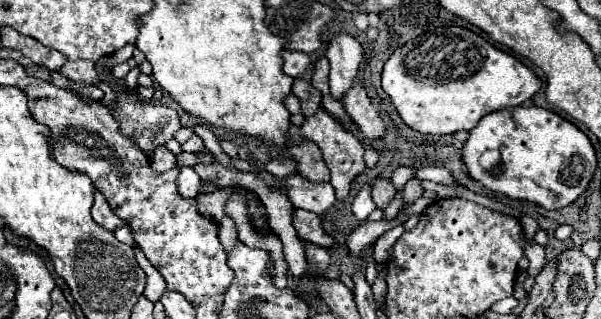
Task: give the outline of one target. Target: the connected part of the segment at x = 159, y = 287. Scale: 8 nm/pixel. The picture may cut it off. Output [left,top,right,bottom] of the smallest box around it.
[133,247,167,303]

